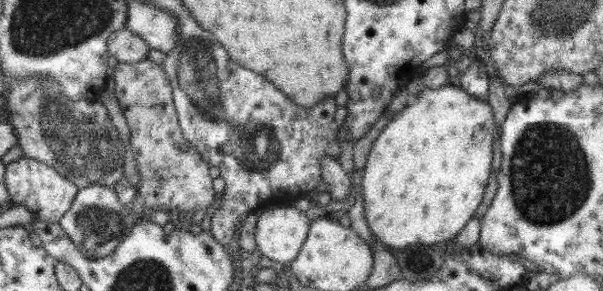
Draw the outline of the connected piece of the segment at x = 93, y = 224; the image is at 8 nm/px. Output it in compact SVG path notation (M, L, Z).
M90 185L78 189L70 208L66 211L66 214L59 220L59 225L64 230L67 238L76 246L79 251L89 259L104 258L110 253L114 252L114 249L118 247L118 244L122 243L123 239L126 239L127 235L133 230L133 226L139 218L134 218L130 210L120 203L118 195L114 188L109 185Z

